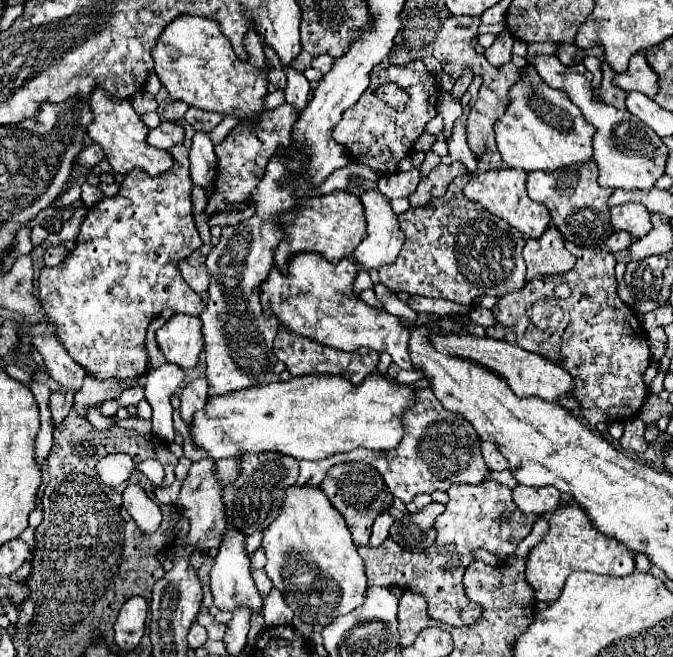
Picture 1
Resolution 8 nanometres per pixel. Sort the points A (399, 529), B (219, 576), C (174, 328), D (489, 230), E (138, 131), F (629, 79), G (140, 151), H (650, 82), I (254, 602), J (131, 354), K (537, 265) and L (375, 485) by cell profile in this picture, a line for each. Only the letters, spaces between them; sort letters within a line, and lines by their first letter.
A
B I
C
D
E G
F H
J
K
L

